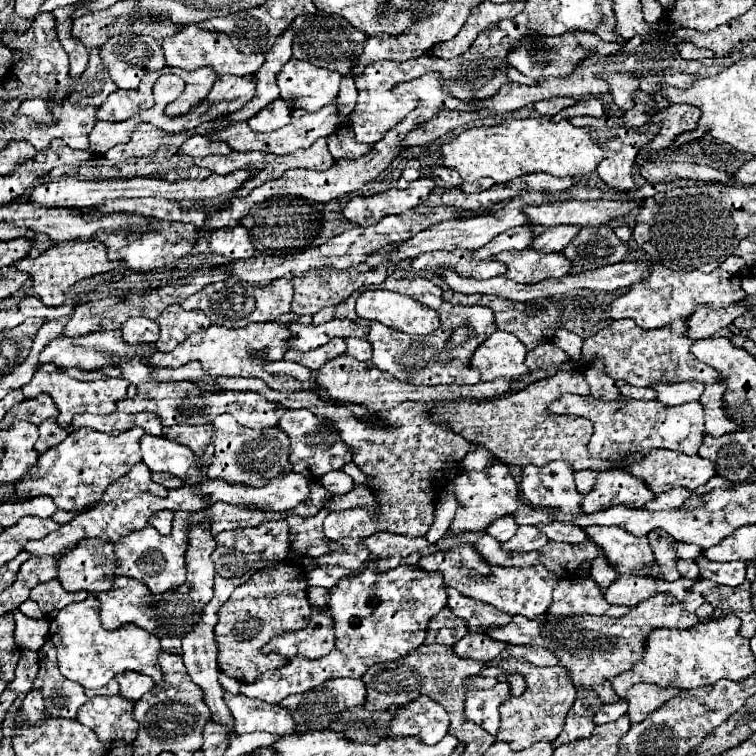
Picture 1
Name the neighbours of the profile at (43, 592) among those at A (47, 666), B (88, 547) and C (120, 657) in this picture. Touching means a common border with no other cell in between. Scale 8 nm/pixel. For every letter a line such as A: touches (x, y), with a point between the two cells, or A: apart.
A: apart
B: touches (70, 592)
C: touches (67, 605)

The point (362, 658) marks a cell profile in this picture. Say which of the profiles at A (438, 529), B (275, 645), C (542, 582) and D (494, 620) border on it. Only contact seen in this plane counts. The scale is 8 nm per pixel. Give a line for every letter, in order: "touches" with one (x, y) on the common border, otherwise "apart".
A: touches (428, 541)
B: touches (334, 642)
C: touches (433, 572)
D: touches (447, 596)

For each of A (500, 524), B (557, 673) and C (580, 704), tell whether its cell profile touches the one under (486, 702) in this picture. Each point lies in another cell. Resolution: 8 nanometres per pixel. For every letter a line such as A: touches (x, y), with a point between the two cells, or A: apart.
A: apart
B: touches (500, 714)
C: apart

